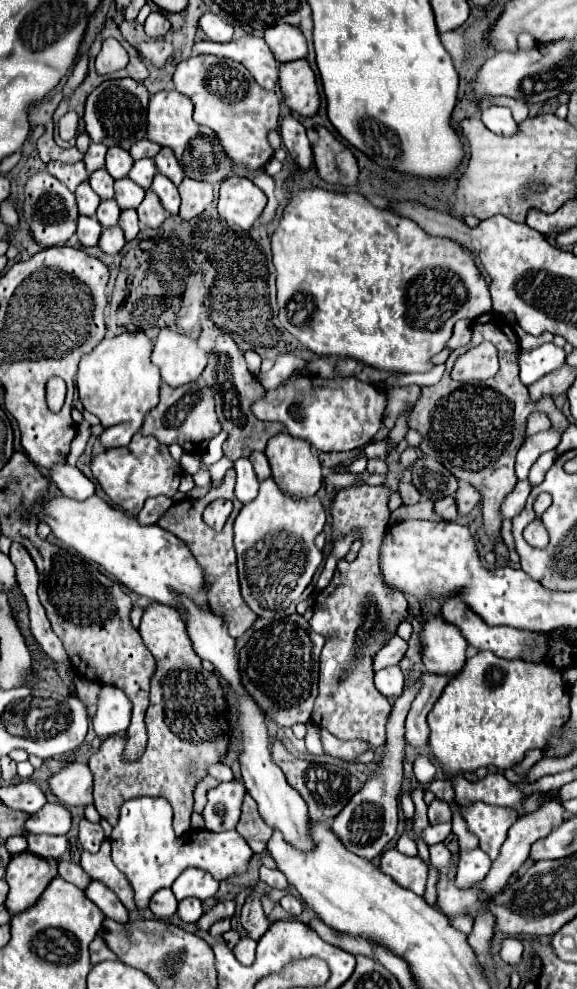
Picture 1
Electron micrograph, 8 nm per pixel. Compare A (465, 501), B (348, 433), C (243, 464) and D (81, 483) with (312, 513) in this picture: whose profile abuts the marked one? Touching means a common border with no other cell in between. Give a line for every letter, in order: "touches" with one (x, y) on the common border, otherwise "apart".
A: apart
B: apart
C: touches (256, 496)
D: apart

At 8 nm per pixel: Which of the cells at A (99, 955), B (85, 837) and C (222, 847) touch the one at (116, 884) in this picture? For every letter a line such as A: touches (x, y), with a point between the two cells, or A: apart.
A: apart
B: touches (97, 851)
C: touches (122, 873)

